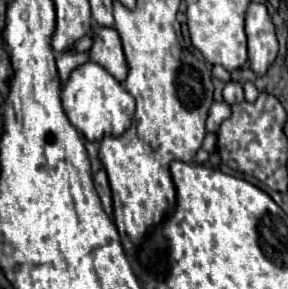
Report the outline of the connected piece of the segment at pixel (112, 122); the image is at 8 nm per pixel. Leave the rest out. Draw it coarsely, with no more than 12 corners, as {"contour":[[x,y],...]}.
{"contour":[[96,62],[62,88],[72,126],[90,142],[122,136],[134,96]]}

